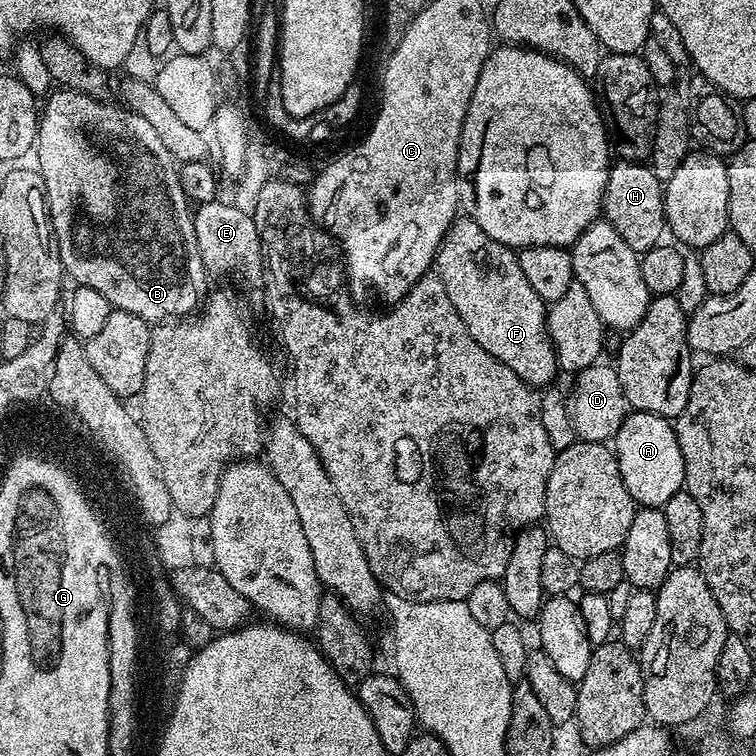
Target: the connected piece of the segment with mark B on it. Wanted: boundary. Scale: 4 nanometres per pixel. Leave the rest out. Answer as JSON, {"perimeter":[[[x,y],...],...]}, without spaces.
{"perimeter":[[[56,90],[56,93],[49,98],[48,101],[43,101],[42,111],[40,112],[40,126],[36,129],[36,143],[34,145],[34,157],[36,156],[35,163],[38,165],[38,171],[41,178],[44,180],[44,198],[48,201],[48,219],[52,221],[52,235],[56,238],[56,248],[60,251],[60,260],[64,264],[65,273],[69,277],[72,276],[76,279],[75,283],[81,288],[89,288],[90,290],[98,290],[98,294],[102,294],[102,298],[106,298],[113,306],[113,309],[121,308],[126,310],[130,314],[138,314],[138,318],[149,322],[175,322],[181,318],[188,318],[193,315],[205,303],[206,293],[209,291],[210,285],[208,285],[208,279],[210,279],[209,273],[205,271],[203,266],[202,257],[198,252],[198,243],[195,241],[193,209],[190,207],[190,201],[188,195],[182,190],[180,185],[180,174],[178,171],[178,161],[170,154],[170,151],[166,150],[165,145],[161,139],[158,138],[157,131],[146,122],[143,116],[134,113],[128,107],[121,106],[116,102],[109,102],[106,100],[95,100],[90,98],[86,94],[81,92],[73,92],[71,90]]]}

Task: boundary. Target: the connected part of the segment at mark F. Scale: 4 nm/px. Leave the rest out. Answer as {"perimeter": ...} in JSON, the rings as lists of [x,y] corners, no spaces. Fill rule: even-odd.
{"perimeter":[[[457,215],[436,252],[435,275],[439,276],[454,310],[466,322],[474,342],[494,354],[498,362],[510,366],[518,378],[533,386],[548,386],[558,373],[556,347],[548,337],[548,318],[544,301],[534,294],[526,274],[522,274],[520,257],[502,242],[494,242],[478,222]]]}

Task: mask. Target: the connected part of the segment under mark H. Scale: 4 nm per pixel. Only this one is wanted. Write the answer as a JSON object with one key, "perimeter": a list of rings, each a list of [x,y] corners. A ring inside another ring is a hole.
{"perimeter":[[[617,159],[609,167],[602,216],[614,226],[614,230],[618,230],[618,234],[622,234],[622,242],[637,254],[650,250],[665,239],[664,190],[661,180],[647,163]]]}

